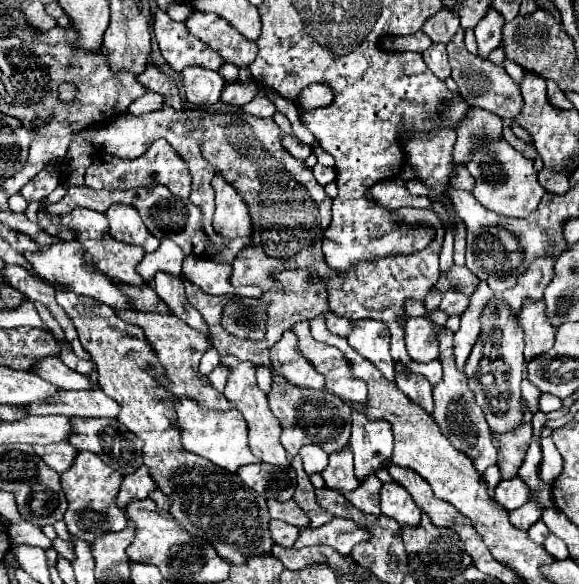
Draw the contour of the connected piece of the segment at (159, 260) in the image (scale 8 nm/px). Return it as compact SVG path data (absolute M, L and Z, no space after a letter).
M161 241L159 249L155 253L147 253L143 257L143 261L137 265L137 273L143 277L143 281L147 285L153 283L157 271L179 277L183 257L185 257L185 253L173 241Z

